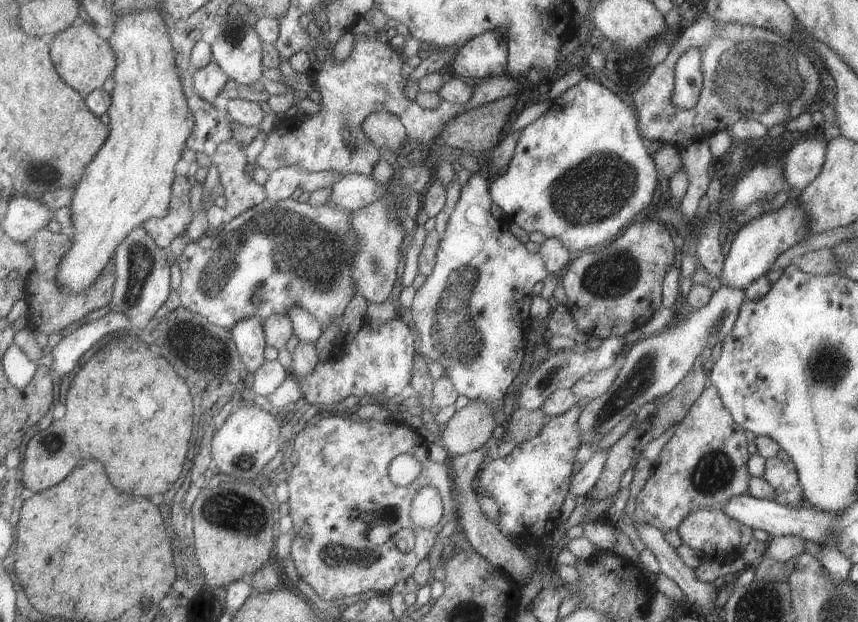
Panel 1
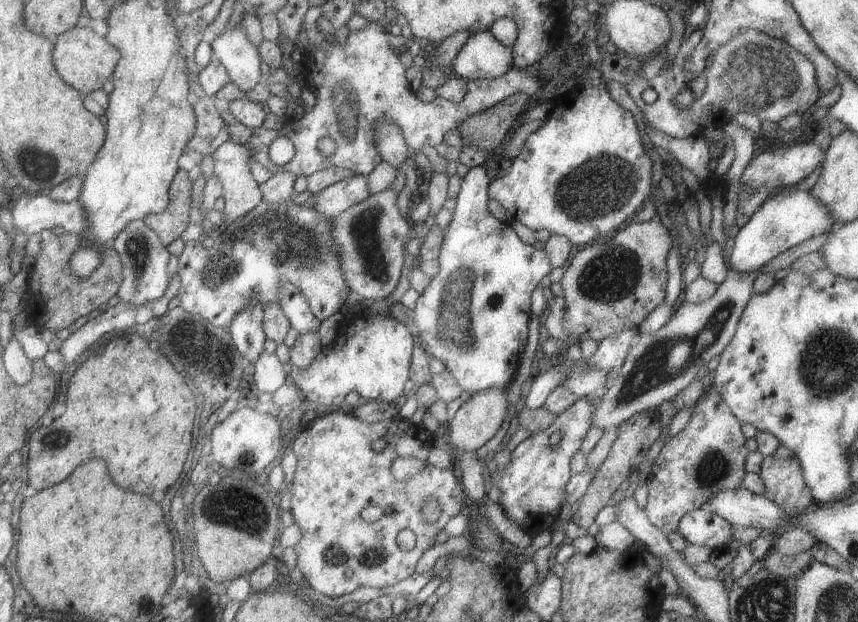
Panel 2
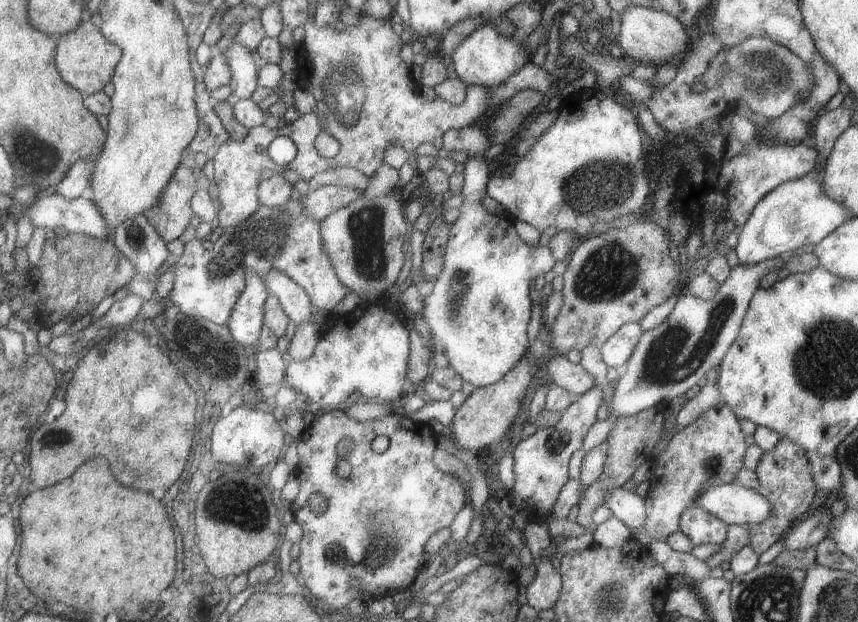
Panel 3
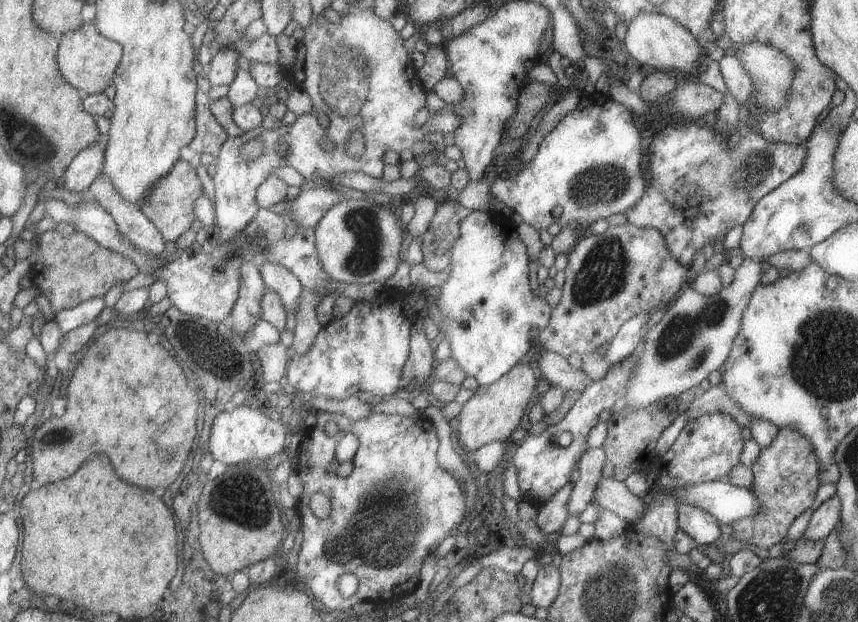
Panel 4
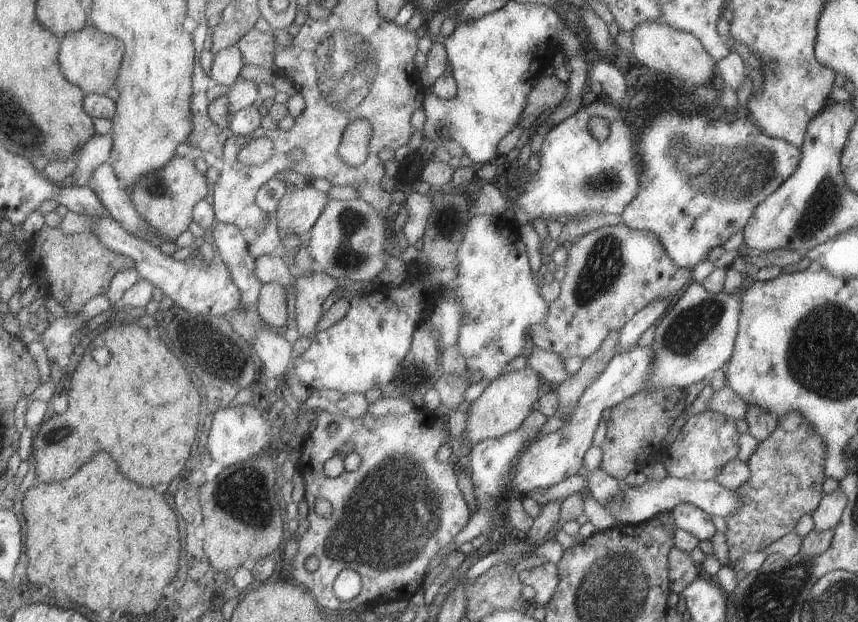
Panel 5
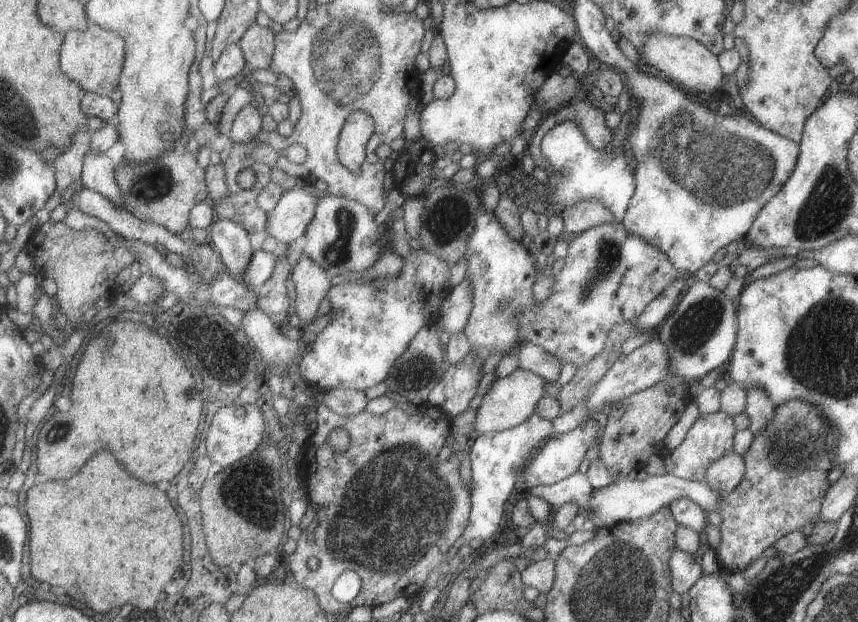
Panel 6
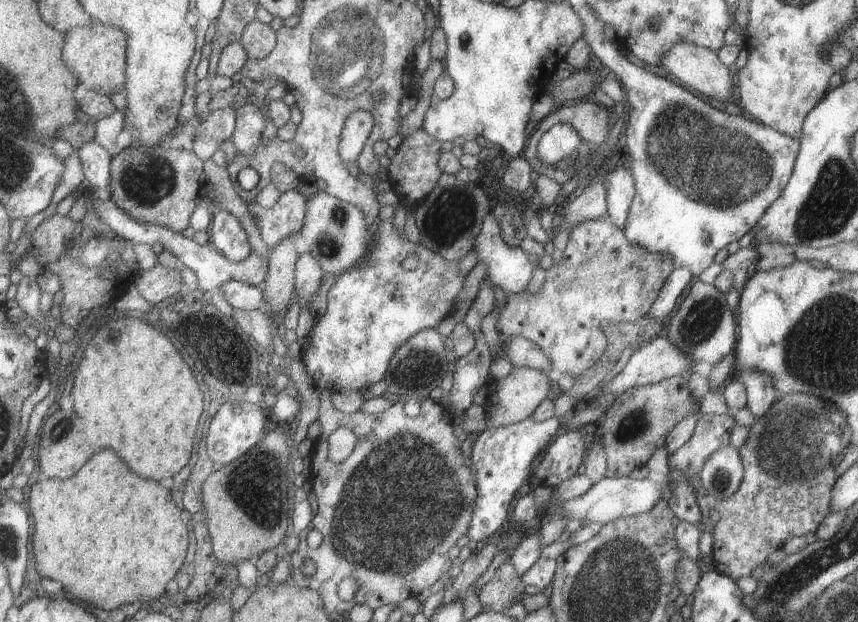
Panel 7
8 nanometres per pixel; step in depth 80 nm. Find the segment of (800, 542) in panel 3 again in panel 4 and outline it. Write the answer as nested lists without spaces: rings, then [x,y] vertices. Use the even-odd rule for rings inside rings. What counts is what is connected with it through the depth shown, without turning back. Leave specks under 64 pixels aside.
[[[836,494],[812,510],[808,526],[802,537],[811,540],[825,539],[840,522],[840,500]]]

